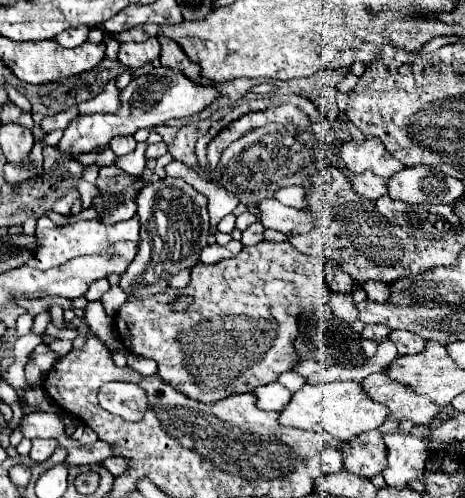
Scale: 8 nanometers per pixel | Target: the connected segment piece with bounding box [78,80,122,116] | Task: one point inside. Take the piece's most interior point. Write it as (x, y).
(109, 101)

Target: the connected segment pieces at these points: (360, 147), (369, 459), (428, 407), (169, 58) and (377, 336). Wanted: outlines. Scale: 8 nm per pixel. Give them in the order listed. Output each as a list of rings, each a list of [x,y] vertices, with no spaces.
[[[350,140],[342,144],[340,148],[340,158],[344,160],[346,168],[354,174],[364,174],[364,172],[374,172],[376,176],[388,180],[396,172],[404,170],[400,162],[396,162],[384,148],[380,140],[364,140],[356,142]]]
[[[378,430],[364,432],[356,436],[356,440],[344,442],[340,446],[340,452],[342,452],[344,470],[364,478],[380,474],[386,466],[386,446]]]
[[[382,374],[366,376],[358,384],[366,388],[366,392],[374,402],[382,402],[384,406],[390,408],[388,420],[396,420],[396,422],[410,420],[412,424],[428,424],[440,410],[428,398],[414,394],[410,388],[392,382],[388,376]]]
[[[160,36],[158,40],[162,44],[162,52],[160,52],[162,66],[184,72],[184,76],[188,76],[188,80],[202,80],[200,68],[188,60],[188,56],[182,52],[182,48],[174,40],[170,40],[166,36]]]
[[[368,324],[368,326],[365,326],[364,330],[362,330],[361,337],[380,342],[380,340],[386,340],[386,338],[388,338],[388,332],[390,332],[390,328],[386,328],[386,326],[382,326],[382,324]]]

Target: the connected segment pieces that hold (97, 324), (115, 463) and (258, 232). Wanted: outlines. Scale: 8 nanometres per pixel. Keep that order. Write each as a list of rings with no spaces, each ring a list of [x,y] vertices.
[[[100,300],[90,302],[90,304],[84,308],[84,314],[86,314],[84,318],[86,318],[88,326],[92,328],[92,332],[94,332],[108,348],[112,348],[112,350],[114,350],[114,348],[124,348],[124,346],[122,346],[122,340],[118,338],[118,332],[116,332],[116,328],[114,328],[114,320],[104,314],[104,308],[102,308]]]
[[[112,456],[110,460],[104,460],[104,462],[102,462],[102,466],[106,466],[110,474],[120,476],[120,474],[124,474],[124,472],[128,470],[130,460],[128,460],[128,458],[122,458],[122,456]]]
[[[254,222],[248,230],[242,232],[242,244],[244,246],[254,246],[254,244],[262,242],[262,234],[264,234],[264,226],[260,222]]]

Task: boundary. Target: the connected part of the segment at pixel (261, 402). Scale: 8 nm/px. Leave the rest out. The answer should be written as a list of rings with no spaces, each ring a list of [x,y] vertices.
[[[278,382],[254,388],[252,394],[256,396],[256,406],[264,408],[268,412],[270,410],[280,412],[290,402],[290,398],[292,398],[292,392],[288,388],[284,388],[282,384],[278,384]]]

